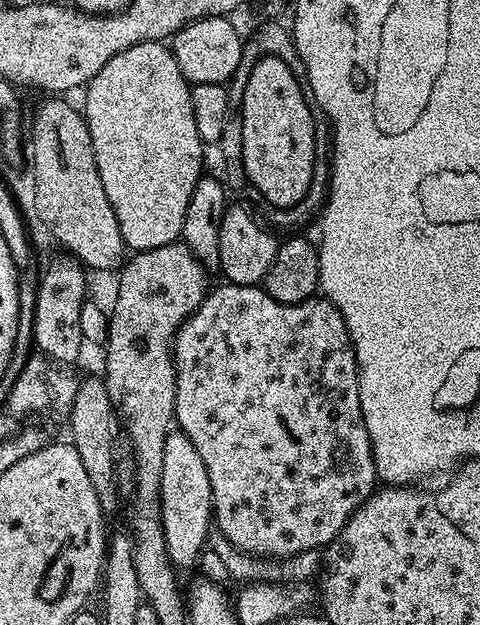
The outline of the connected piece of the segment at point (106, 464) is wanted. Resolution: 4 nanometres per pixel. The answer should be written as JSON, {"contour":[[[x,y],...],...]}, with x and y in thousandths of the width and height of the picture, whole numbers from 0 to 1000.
{"contour":[[[206,602],[171,605],[163,616],[160,629],[140,662],[144,672],[146,710],[156,714],[156,720],[175,742],[177,754],[183,755],[185,770],[194,774],[194,782],[202,786],[204,802],[219,821],[231,821],[244,808],[244,786],[240,782],[240,696],[235,693],[235,677],[240,678],[240,659],[233,642],[227,638],[221,611]]]}

